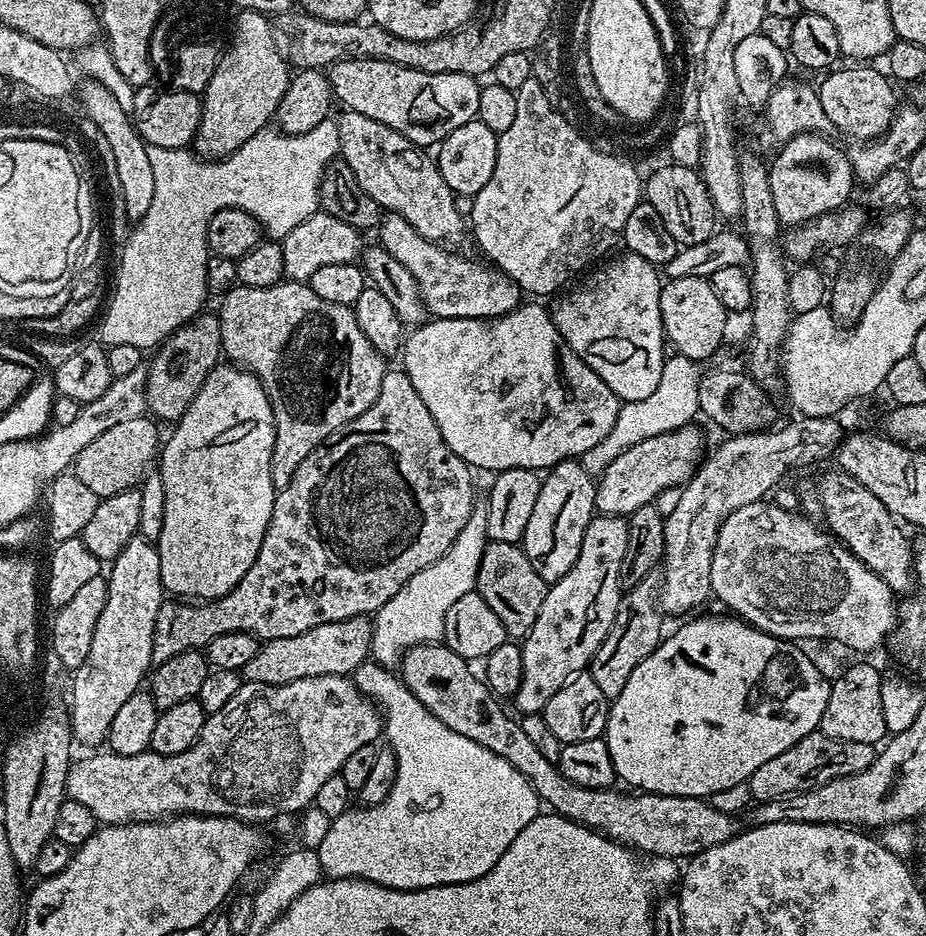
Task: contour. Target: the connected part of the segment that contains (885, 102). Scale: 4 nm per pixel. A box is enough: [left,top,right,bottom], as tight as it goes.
[818,66,898,142]

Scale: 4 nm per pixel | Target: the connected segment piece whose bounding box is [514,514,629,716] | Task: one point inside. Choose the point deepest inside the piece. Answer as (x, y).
(579, 608)

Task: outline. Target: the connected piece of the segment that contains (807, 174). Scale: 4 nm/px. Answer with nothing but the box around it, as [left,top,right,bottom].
[768,132,854,226]

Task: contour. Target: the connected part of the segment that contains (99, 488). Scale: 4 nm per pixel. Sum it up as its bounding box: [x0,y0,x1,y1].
[74,415,162,498]

